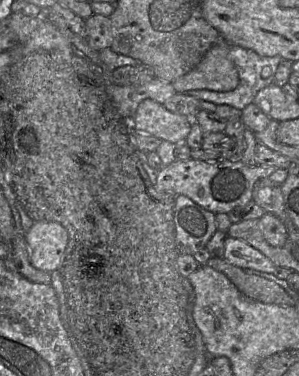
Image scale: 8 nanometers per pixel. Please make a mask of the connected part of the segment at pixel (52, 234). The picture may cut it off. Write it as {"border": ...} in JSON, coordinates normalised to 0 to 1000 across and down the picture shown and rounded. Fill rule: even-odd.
{"border":[[[117,588],[84,622],[104,702],[140,721],[197,721],[227,654],[227,617],[197,593]]]}

